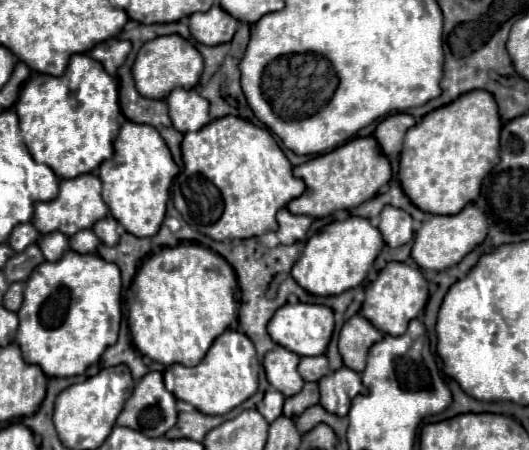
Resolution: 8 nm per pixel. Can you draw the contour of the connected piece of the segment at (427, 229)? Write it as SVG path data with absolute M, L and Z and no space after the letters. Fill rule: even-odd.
M467 204L461 212L453 216L433 214L429 216L429 220L421 224L421 228L415 234L411 258L417 262L421 270L435 270L435 272L445 270L449 266L455 266L467 252L471 252L477 244L481 244L487 236L487 228L489 228L487 218L483 210L477 208L475 204Z

